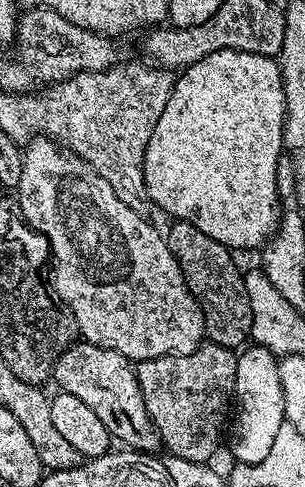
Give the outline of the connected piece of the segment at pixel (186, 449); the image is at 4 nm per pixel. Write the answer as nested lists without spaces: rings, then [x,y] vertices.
[[[203,342],[185,355],[163,355],[136,365],[137,384],[148,416],[160,434],[162,447],[170,455],[197,463],[213,460],[235,394],[237,357],[234,349]]]

